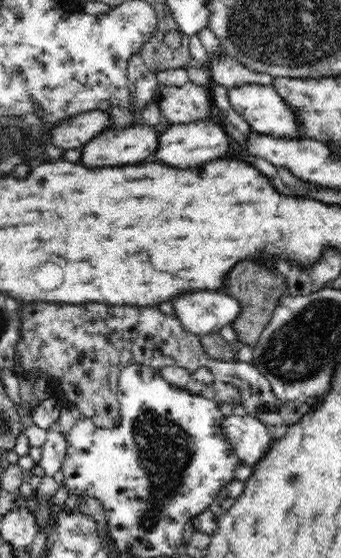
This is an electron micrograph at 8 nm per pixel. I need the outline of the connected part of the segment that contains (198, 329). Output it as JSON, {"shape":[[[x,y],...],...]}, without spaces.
{"shape":[[[224,291],[182,293],[172,301],[174,314],[184,329],[200,337],[230,326],[242,311],[240,302]]]}

